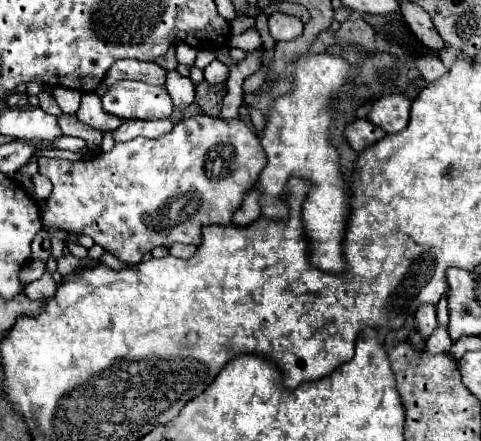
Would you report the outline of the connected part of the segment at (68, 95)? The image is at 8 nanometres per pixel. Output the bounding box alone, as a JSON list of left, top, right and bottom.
[52,87,82,115]

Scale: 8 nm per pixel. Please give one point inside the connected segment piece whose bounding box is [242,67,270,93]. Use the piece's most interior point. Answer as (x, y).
(256, 80)

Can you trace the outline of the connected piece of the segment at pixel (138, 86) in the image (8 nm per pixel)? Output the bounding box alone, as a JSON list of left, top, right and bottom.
[102,81,172,119]

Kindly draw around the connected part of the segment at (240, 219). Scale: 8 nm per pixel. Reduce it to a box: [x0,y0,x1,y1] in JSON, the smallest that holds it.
[232,189,260,227]

